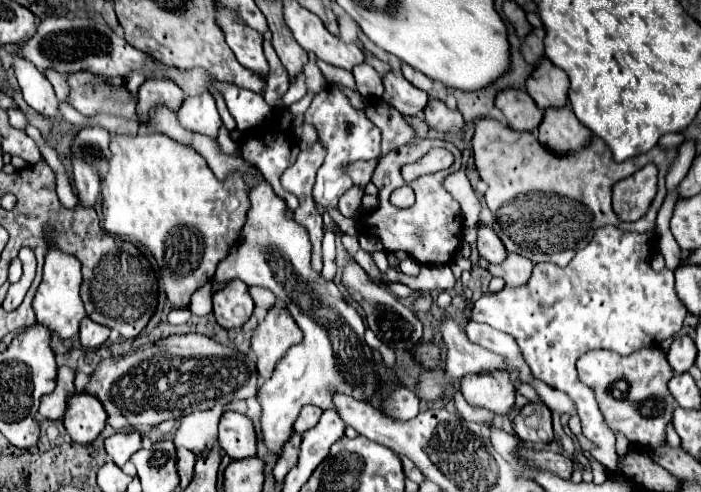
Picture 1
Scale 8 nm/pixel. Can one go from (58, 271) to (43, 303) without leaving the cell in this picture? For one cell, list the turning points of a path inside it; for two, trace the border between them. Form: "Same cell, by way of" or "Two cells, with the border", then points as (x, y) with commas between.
Same cell, by way of (58, 287)

